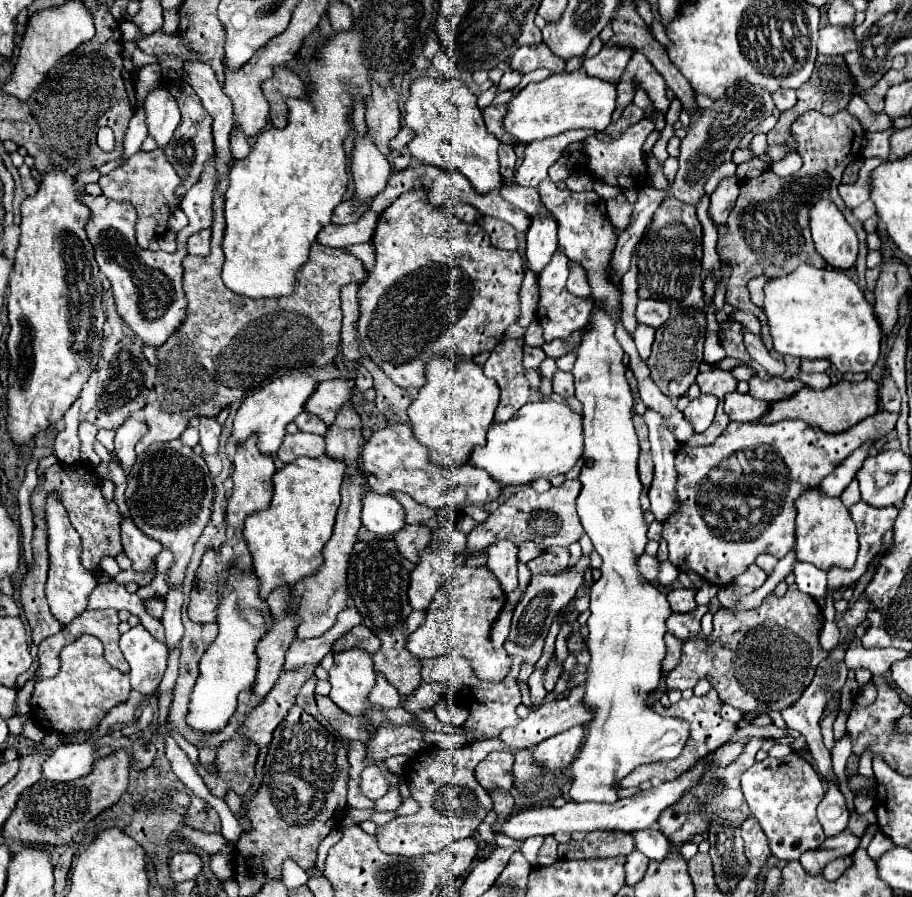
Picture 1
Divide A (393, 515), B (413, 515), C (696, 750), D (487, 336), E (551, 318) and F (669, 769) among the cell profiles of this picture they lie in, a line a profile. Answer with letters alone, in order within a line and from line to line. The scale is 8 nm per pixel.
A
B
C F
D
E

